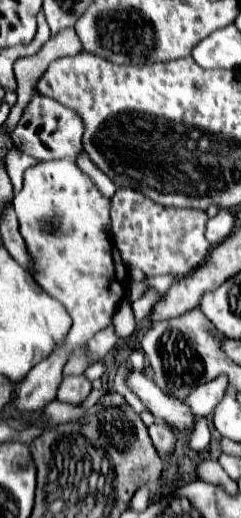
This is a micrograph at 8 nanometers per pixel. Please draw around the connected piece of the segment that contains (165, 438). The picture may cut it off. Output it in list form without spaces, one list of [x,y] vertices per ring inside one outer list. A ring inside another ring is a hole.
[[[156,422],[156,424],[152,424],[148,428],[148,432],[150,432],[150,438],[152,438],[152,442],[154,442],[154,446],[156,446],[156,450],[160,454],[166,454],[170,448],[174,448],[176,436],[174,436],[174,432],[166,424]]]

